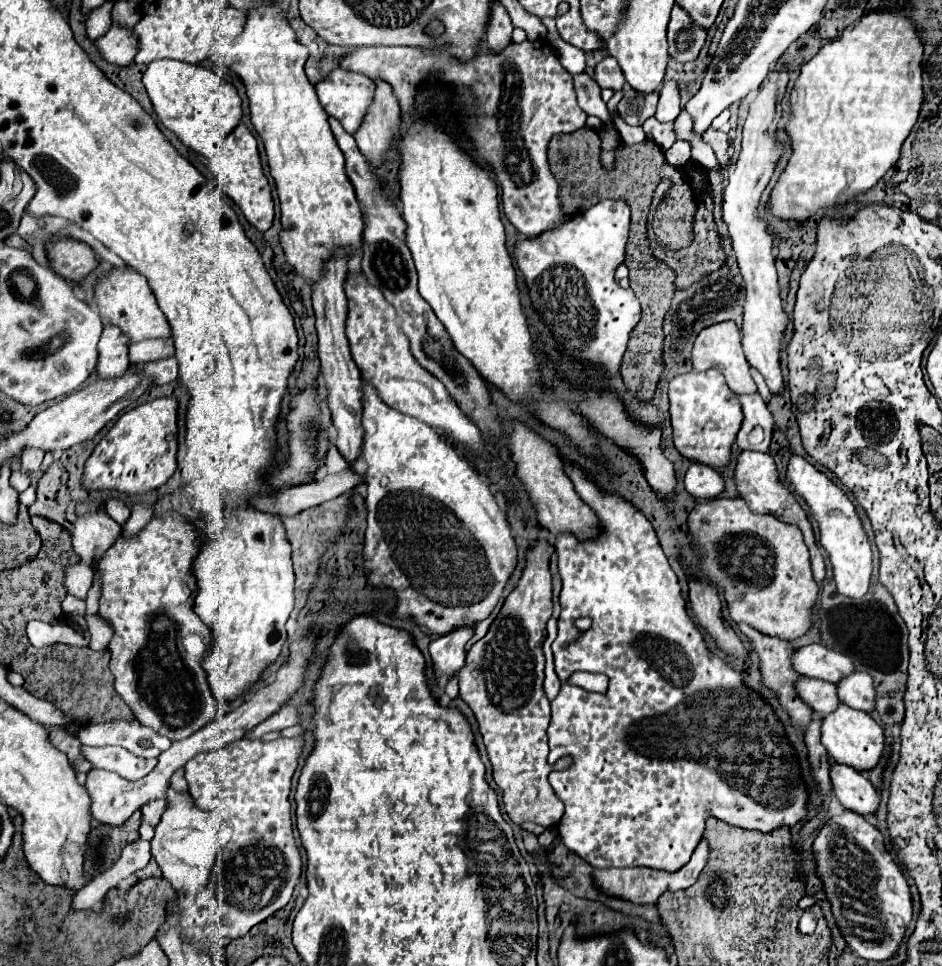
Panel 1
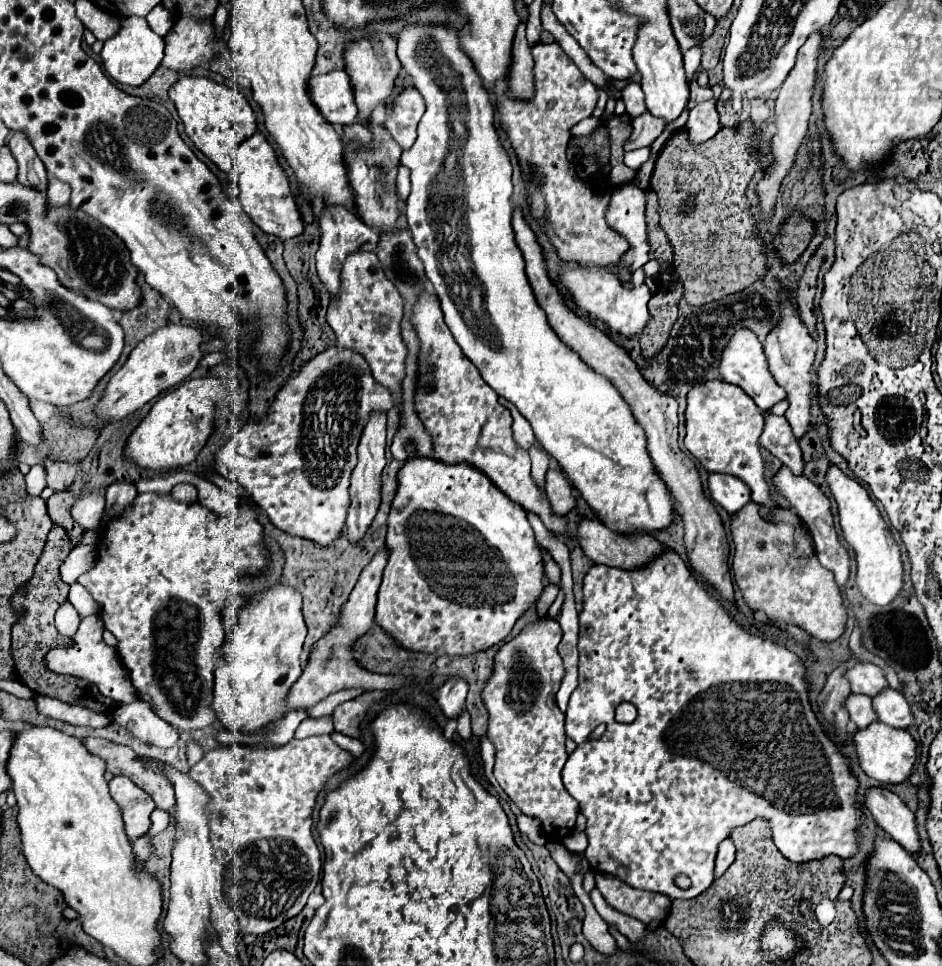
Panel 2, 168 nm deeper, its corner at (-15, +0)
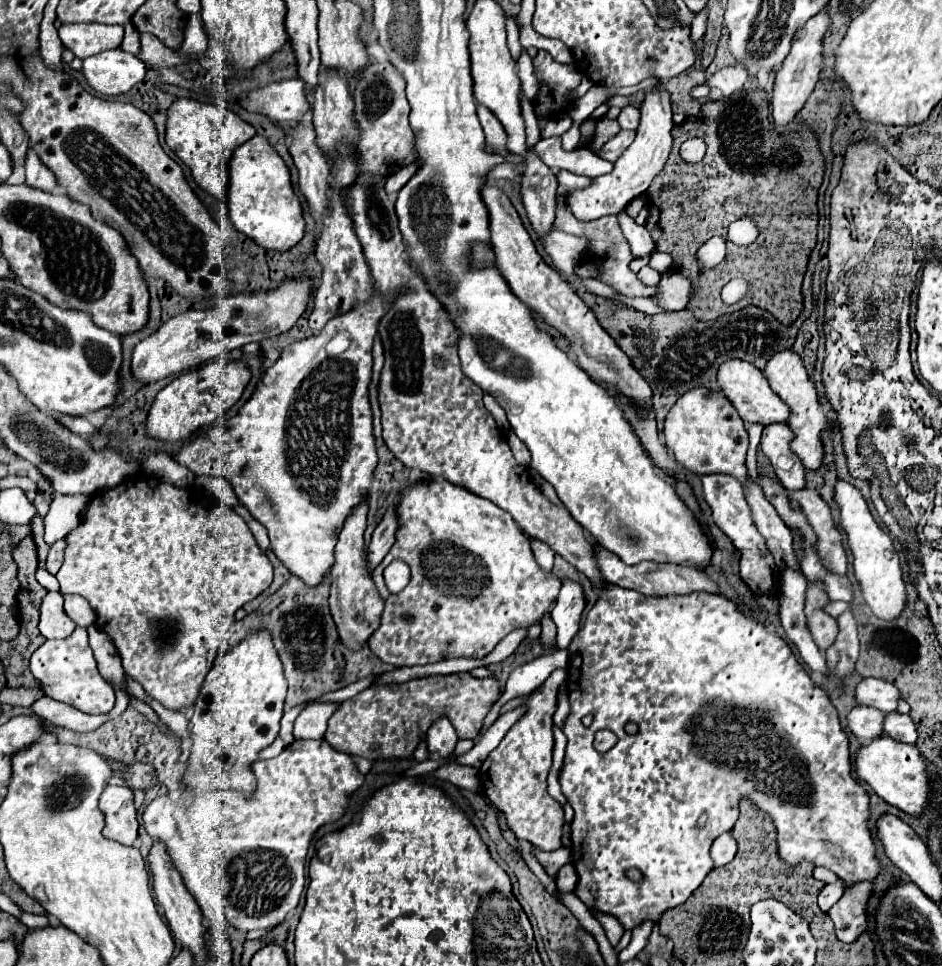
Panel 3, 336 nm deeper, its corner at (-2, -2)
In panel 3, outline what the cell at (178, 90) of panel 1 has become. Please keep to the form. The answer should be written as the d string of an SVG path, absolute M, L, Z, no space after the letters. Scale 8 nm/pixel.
M187 98L175 100L167 114L167 146L185 166L191 168L191 176L199 188L203 188L217 200L225 200L229 186L229 160L233 156L233 150L251 140L257 134L255 128L233 112L221 110L213 104L199 104Z

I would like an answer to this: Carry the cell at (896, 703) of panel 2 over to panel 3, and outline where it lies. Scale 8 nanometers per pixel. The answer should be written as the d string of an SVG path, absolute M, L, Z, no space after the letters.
M891 712L885 716L885 732L891 734L891 738L905 742L905 744L915 744L917 742L917 726L907 714Z

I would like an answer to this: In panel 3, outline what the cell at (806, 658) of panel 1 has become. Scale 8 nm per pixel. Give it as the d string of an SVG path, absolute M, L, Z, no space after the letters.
M865 678L855 690L857 702L865 706L873 706L881 712L895 712L897 702L901 700L899 690L887 682L887 680L877 680L877 678Z

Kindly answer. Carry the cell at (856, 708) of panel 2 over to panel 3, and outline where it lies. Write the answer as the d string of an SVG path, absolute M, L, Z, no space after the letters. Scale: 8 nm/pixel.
M857 706L847 716L851 732L859 740L873 740L883 736L883 712L871 706Z

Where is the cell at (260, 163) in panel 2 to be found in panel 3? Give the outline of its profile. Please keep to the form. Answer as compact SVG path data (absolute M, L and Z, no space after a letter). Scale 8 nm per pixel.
M255 136L235 150L227 206L233 226L265 250L291 250L305 234L303 208L293 190L289 168L265 136Z

